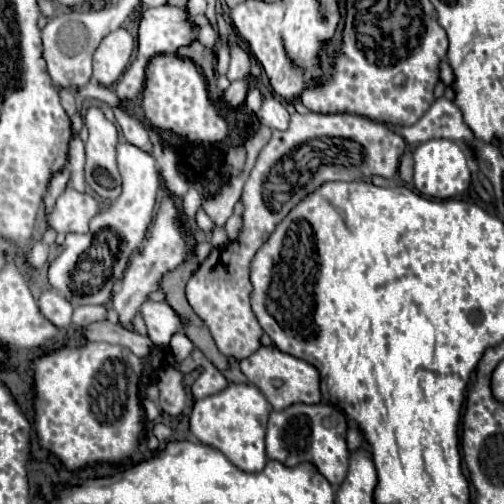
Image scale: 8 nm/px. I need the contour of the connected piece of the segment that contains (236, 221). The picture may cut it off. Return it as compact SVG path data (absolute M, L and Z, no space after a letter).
M240 199L234 207L232 217L230 217L228 223L226 223L226 234L230 241L236 239L236 235L239 235L242 226L243 211L244 206Z

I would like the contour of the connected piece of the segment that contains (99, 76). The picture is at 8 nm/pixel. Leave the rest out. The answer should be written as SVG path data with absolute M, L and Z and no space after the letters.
M120 27L108 33L94 53L92 77L106 87L116 83L118 77L124 73L132 51L134 51L134 39L126 29Z

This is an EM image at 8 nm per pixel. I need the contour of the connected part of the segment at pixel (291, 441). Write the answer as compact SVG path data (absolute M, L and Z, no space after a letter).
M290 405L282 411L272 411L266 429L266 457L280 461L286 467L296 467L300 463L312 463L320 475L324 475L336 489L346 479L350 451L346 447L346 415L330 405Z

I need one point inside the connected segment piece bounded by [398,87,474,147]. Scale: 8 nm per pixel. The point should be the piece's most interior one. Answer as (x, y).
(442, 119)

